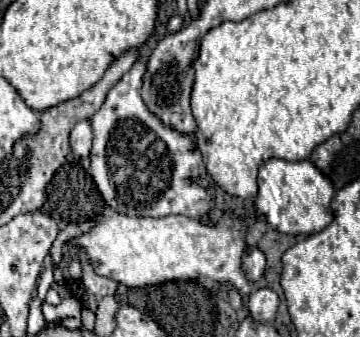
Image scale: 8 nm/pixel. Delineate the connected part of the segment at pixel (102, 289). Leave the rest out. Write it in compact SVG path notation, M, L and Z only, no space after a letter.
M79 253L79 261L81 261L81 267L83 267L83 285L85 285L85 289L87 289L87 295L85 295L83 305L89 307L91 311L95 311L99 299L105 297L105 295L115 295L119 283L115 283L115 281L109 279L109 277L99 277L99 275L95 275L95 271L93 271L93 267L89 265L85 253Z

